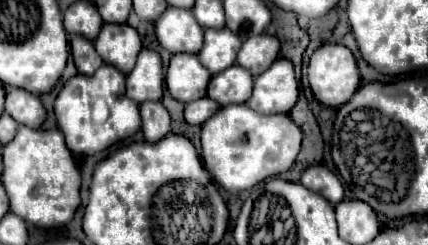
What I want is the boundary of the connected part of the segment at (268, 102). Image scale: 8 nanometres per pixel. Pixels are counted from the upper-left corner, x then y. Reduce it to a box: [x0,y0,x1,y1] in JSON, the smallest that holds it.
[247,58,299,114]

